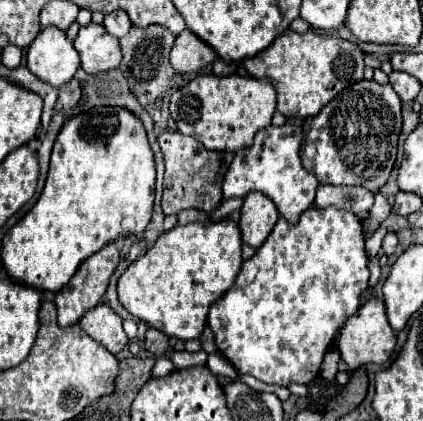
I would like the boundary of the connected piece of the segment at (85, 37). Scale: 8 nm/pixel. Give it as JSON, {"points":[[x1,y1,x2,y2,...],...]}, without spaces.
{"points":[[87,24,79,28,79,34,73,42,75,50,81,56,81,68,87,74,99,74,113,70,121,64,121,48,119,40,107,36,101,24]]}

